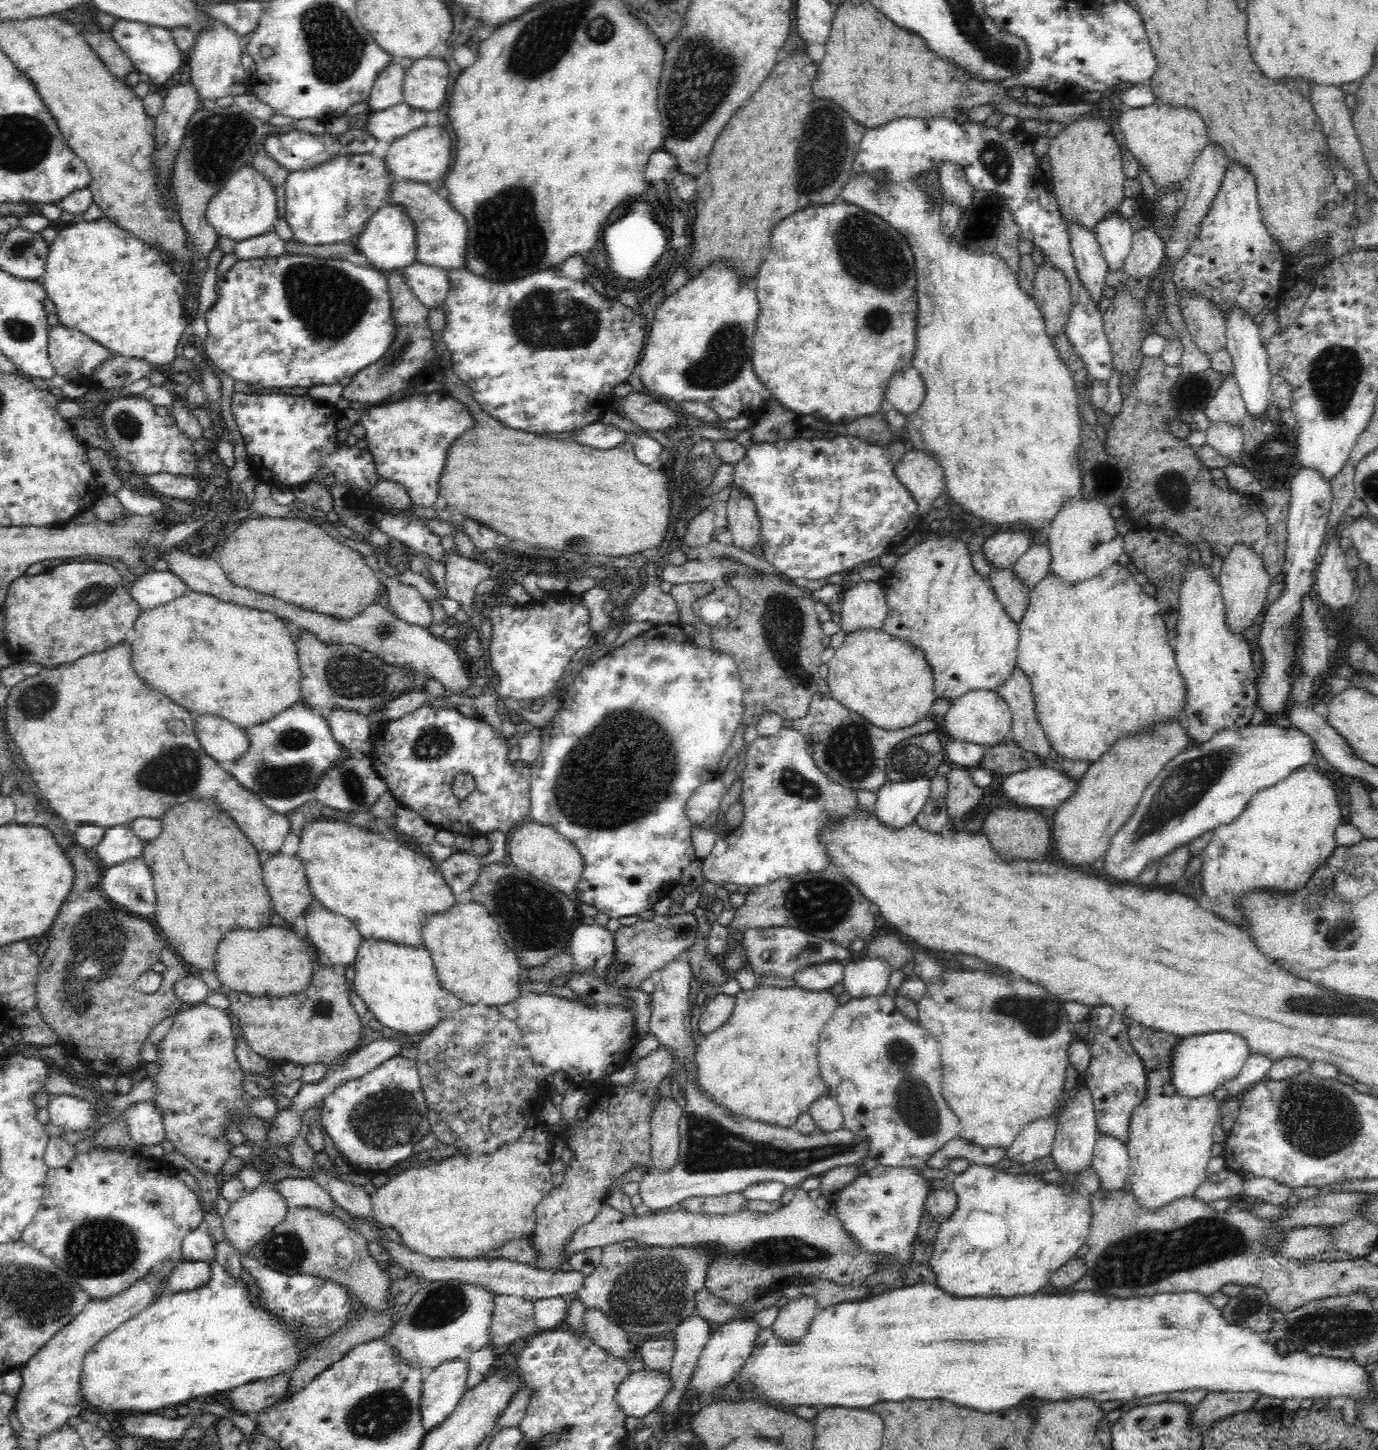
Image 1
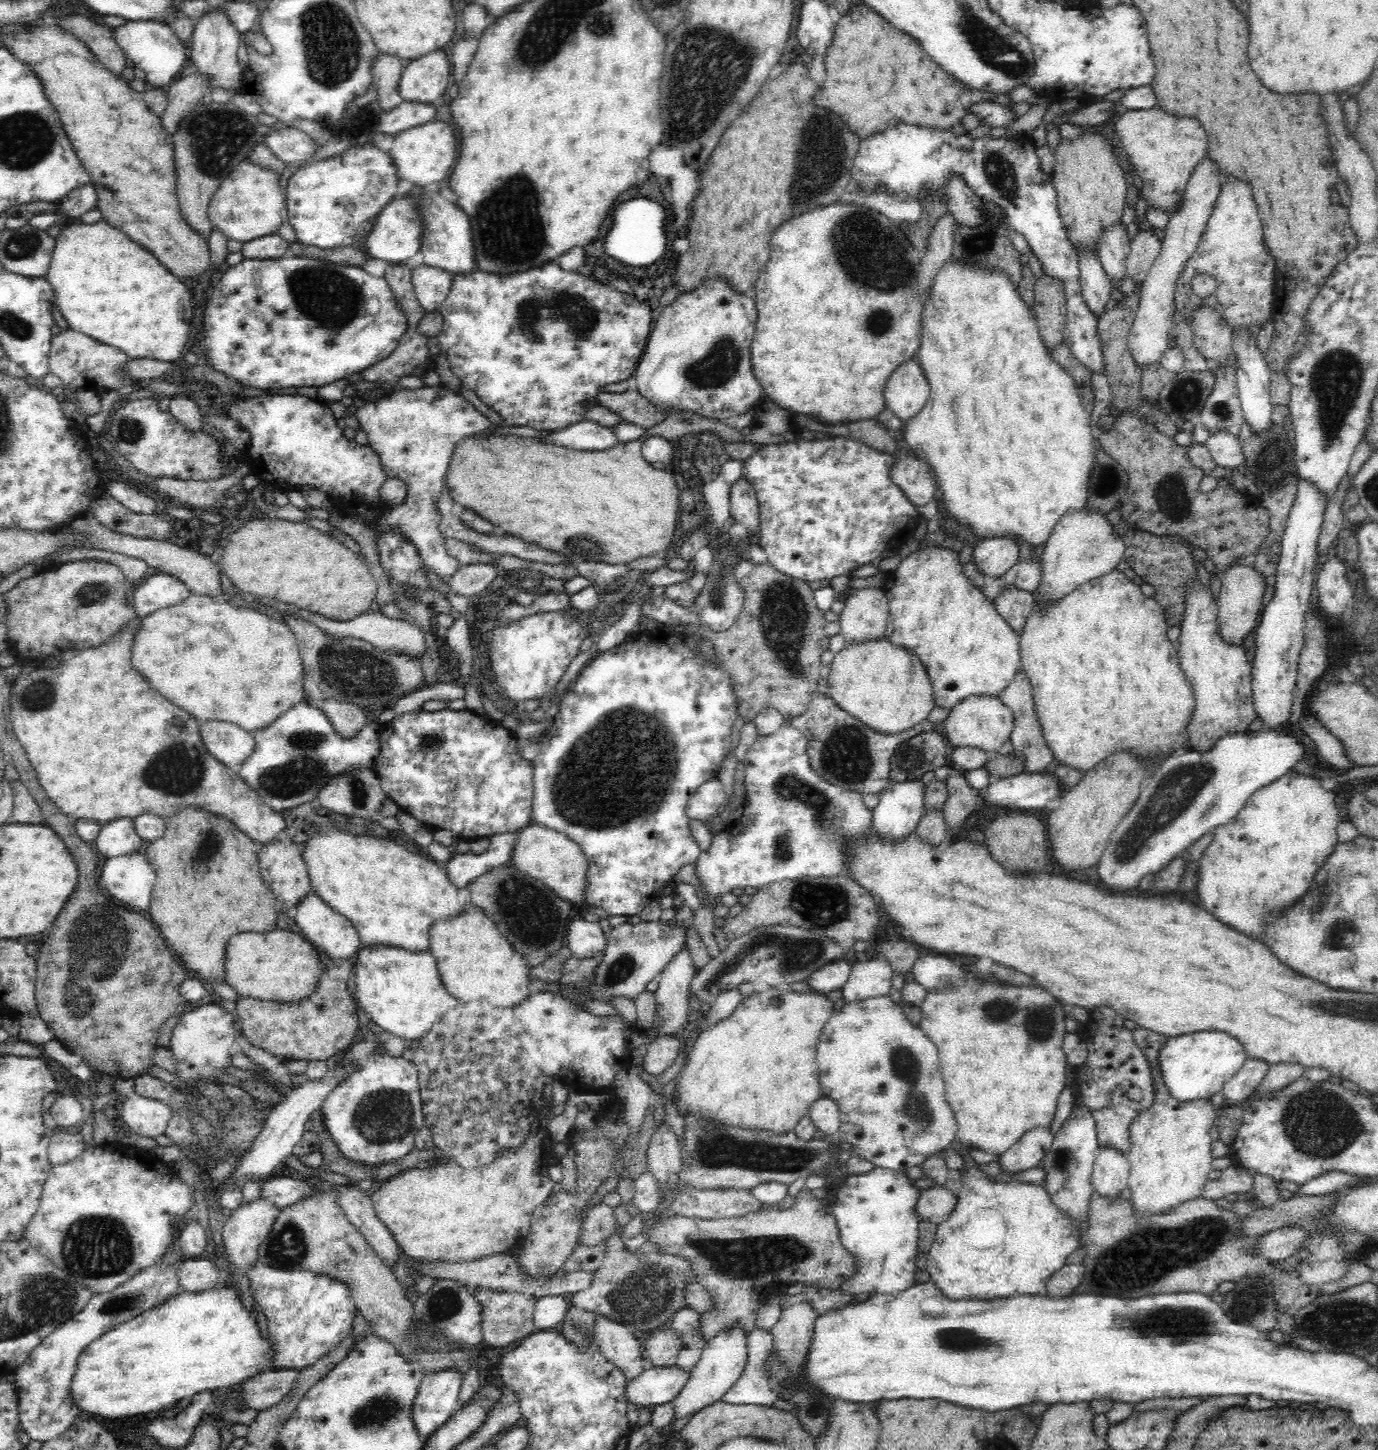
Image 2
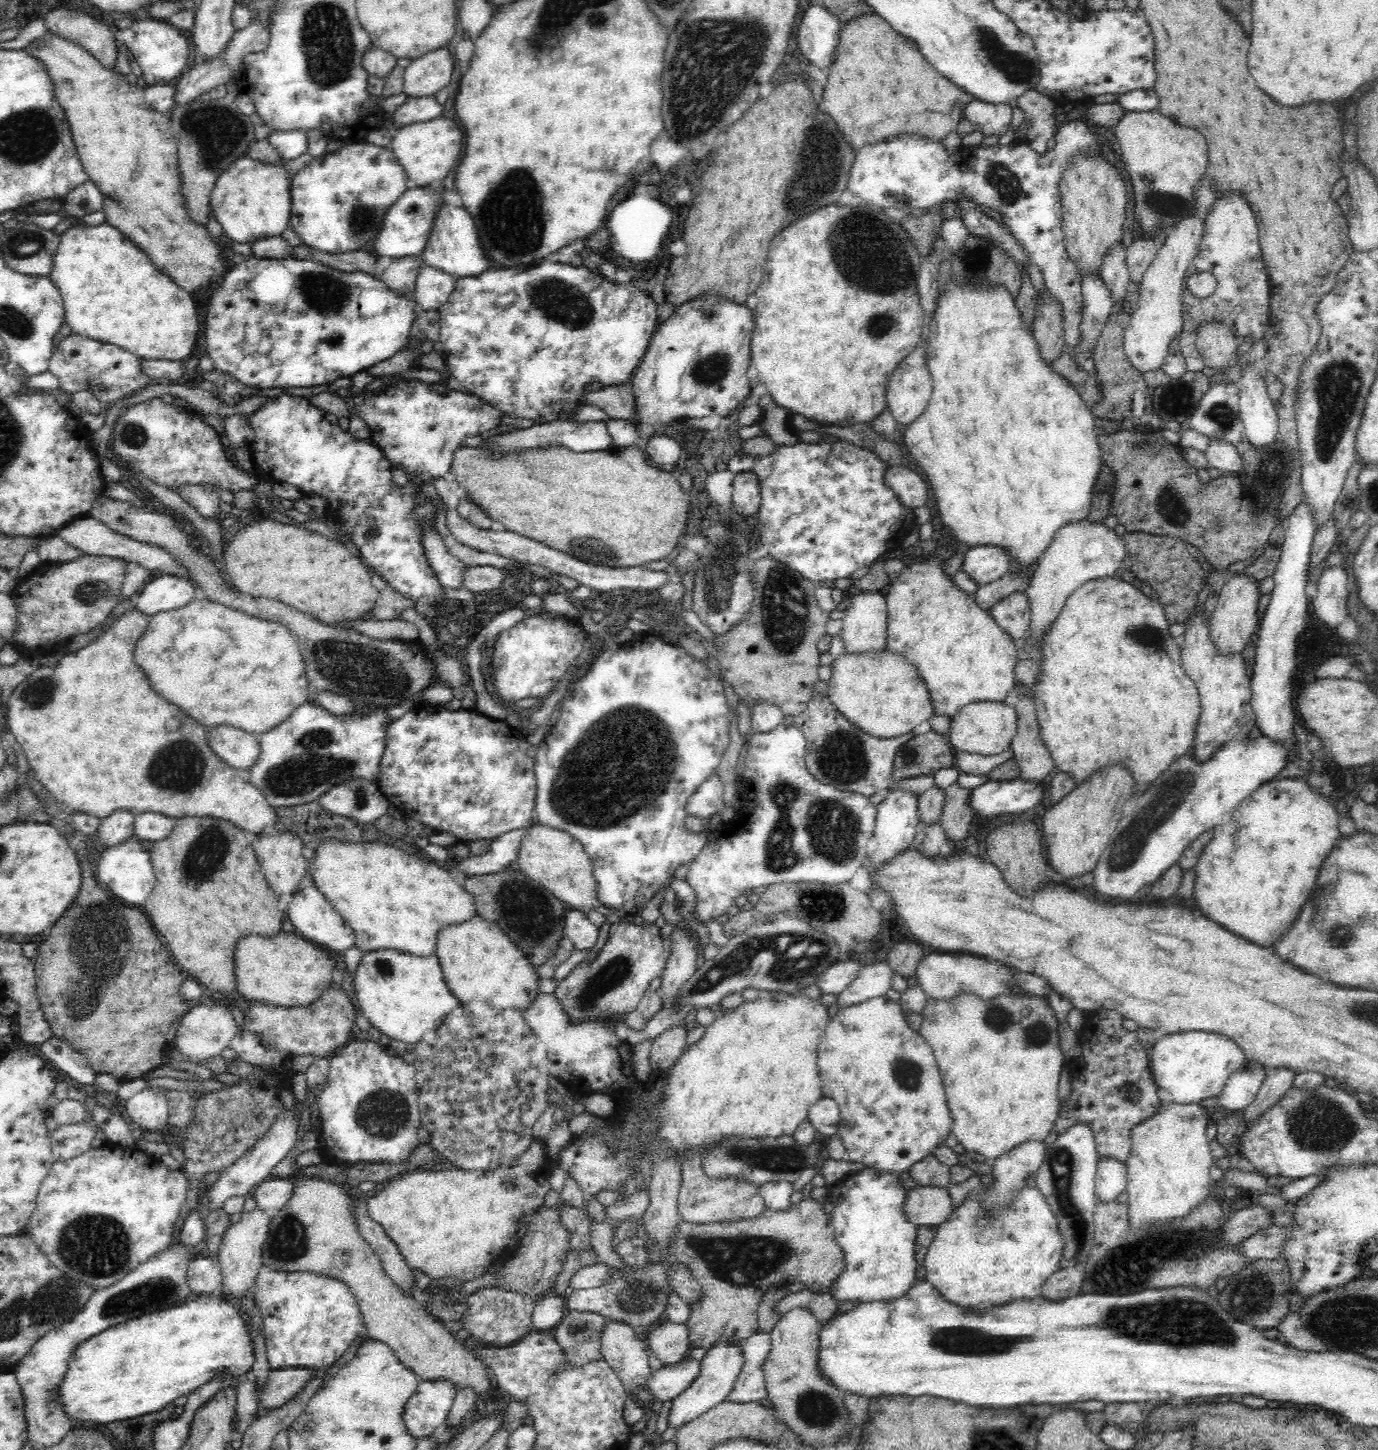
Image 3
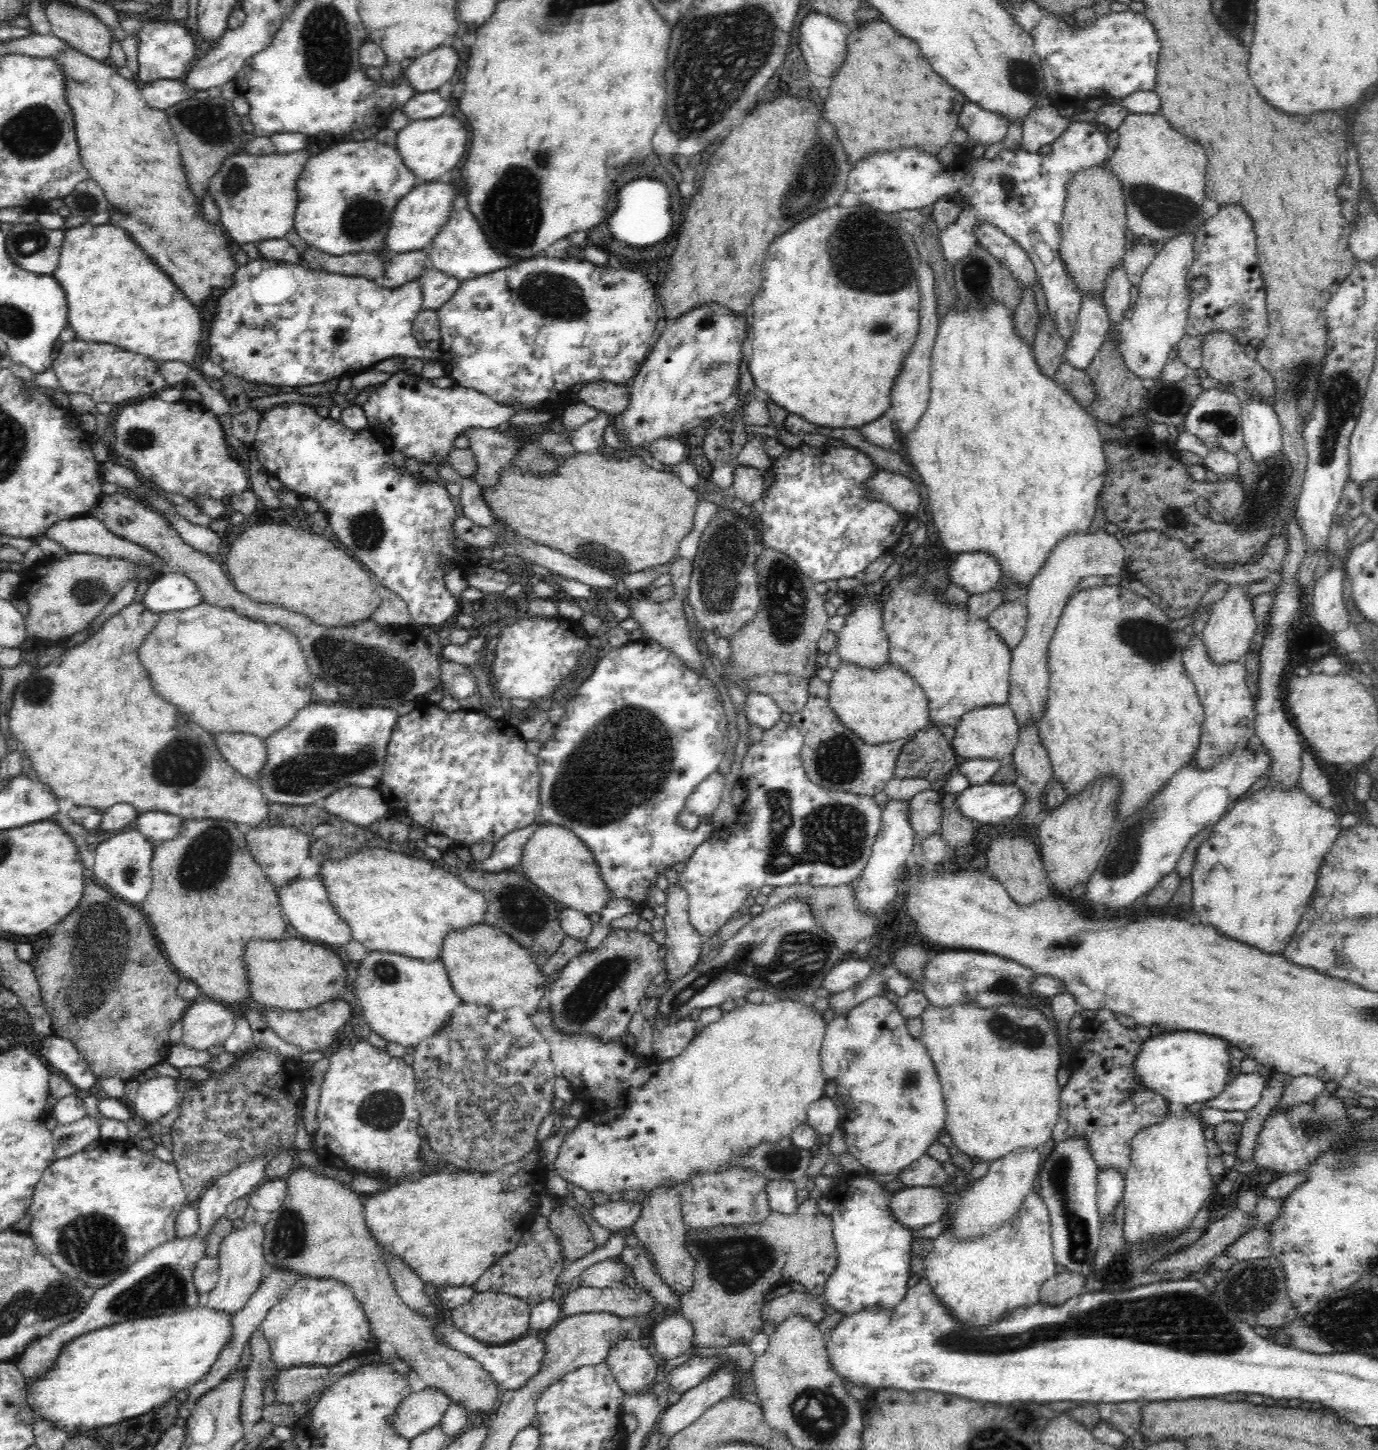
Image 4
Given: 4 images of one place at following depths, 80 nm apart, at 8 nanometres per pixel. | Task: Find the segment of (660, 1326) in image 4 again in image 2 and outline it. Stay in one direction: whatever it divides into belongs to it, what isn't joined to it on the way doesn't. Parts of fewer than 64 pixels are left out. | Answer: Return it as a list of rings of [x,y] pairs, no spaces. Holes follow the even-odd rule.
[[[670,1326],[668,1330],[653,1331],[652,1336],[643,1344],[646,1358],[652,1360],[656,1367],[674,1366],[682,1347],[680,1333]]]

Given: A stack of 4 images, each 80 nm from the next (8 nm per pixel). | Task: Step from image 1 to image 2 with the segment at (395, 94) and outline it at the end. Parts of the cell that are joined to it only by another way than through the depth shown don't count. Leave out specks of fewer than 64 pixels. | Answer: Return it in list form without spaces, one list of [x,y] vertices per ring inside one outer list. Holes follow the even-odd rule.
[[[378,54],[373,65],[372,83],[378,88],[377,100],[384,112],[390,112],[404,102],[397,90],[402,72],[402,64],[395,54]]]

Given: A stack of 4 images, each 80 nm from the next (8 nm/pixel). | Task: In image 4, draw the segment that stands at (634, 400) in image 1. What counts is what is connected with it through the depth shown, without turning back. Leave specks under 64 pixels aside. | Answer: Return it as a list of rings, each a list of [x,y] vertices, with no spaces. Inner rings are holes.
[[[592,381],[582,386],[578,396],[581,401],[593,406],[596,410],[619,415],[628,406],[629,393],[629,385]]]

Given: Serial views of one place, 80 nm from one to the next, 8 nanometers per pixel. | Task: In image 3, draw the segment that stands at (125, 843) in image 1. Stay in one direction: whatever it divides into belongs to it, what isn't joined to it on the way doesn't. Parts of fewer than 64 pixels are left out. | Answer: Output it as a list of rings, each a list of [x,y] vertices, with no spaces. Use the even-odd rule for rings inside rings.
[[[116,809],[110,816],[101,819],[98,828],[98,842],[108,848],[108,846],[119,845],[126,841],[134,832],[133,823],[136,814],[126,809]]]

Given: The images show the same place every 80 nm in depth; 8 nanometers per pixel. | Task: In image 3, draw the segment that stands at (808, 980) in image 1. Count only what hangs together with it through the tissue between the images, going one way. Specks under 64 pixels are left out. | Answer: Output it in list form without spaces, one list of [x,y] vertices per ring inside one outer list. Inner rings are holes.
[[[836,960],[816,979],[815,984],[822,994],[840,994],[858,976],[861,966],[858,961]]]

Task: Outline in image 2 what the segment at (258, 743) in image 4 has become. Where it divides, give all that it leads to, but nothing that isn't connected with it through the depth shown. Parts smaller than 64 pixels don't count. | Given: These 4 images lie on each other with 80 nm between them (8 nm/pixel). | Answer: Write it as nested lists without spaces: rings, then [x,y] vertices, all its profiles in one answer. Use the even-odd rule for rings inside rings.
[[[203,722],[199,729],[208,752],[228,767],[238,768],[253,753],[253,733],[232,722]]]

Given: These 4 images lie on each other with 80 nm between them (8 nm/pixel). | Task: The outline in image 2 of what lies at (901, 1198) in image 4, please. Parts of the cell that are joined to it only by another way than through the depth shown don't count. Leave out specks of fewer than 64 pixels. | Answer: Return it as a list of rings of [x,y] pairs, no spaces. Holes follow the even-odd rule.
[[[933,1185],[920,1190],[916,1200],[916,1217],[918,1221],[928,1221],[939,1225],[944,1222],[956,1206],[957,1196],[944,1185]]]

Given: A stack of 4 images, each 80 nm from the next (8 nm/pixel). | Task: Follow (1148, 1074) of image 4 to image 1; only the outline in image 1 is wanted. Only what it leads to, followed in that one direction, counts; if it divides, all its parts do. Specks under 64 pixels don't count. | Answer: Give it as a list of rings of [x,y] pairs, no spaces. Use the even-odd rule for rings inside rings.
[[[1220,1031],[1184,1037],[1175,1047],[1174,1062],[1170,1067],[1171,1082],[1185,1098],[1213,1094],[1241,1072],[1250,1056],[1246,1040],[1236,1034]]]

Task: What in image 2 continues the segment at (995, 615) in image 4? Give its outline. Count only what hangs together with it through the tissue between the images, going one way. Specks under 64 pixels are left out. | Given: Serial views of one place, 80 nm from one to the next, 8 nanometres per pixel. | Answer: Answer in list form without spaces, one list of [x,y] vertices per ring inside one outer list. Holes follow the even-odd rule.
[[[1008,587],[1008,590],[998,594],[994,606],[1001,618],[1018,634],[1026,626],[1029,616],[1035,609],[1032,593],[1017,590],[1016,587]]]

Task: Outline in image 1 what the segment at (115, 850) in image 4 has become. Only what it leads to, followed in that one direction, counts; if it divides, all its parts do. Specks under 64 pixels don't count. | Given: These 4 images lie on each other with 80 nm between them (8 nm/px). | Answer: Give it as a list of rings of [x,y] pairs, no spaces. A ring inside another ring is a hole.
[[[142,856],[106,868],[100,882],[106,896],[124,906],[124,912],[150,916],[155,912],[156,897],[150,867]]]

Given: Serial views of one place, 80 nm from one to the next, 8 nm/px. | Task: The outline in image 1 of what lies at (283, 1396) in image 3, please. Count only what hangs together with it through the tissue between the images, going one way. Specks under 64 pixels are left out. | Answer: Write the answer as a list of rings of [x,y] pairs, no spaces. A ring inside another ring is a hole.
[[[290,1374],[260,1378],[232,1389],[226,1401],[229,1408],[241,1414],[255,1415],[276,1403],[289,1390]]]

